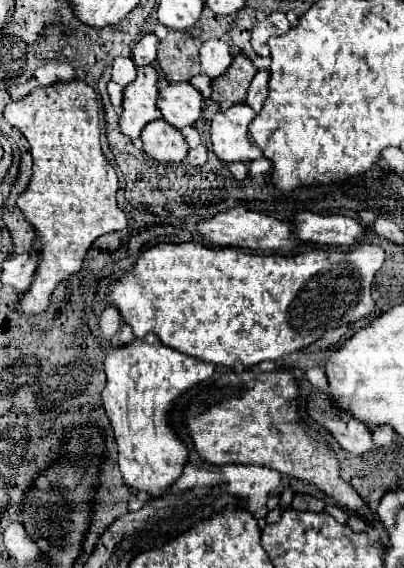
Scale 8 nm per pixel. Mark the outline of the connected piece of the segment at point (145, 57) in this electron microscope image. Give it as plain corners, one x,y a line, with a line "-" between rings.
147,34
147,36
143,36
143,40
135,46
135,50
133,50
133,62
137,64
137,66
147,66
147,64
151,64
153,60
155,60
155,52
157,52
157,38
155,38
155,34

